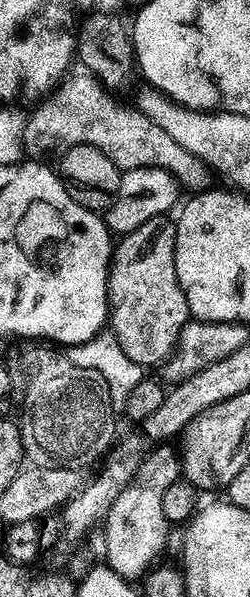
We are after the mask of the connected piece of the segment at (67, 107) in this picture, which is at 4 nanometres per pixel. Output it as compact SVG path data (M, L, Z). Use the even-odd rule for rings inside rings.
M82 74L83 76L68 75L35 108L32 116L26 117L23 126L23 150L28 157L43 158L46 152L62 153L65 148L72 148L78 144L85 146L97 146L97 150L101 150L109 159L120 168L126 170L128 168L160 168L175 177L176 181L184 189L190 190L207 190L212 187L213 173L201 158L197 158L193 154L189 154L189 150L185 150L185 146L177 146L177 142L173 142L173 138L169 138L169 134L165 134L165 130L161 130L161 126L157 126L157 122L153 122L138 108L123 104L118 104L114 100L112 93L104 88L94 76L90 74Z

